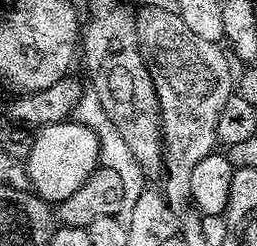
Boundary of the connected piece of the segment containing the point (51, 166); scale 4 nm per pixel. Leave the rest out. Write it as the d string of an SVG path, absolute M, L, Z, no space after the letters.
M73 120L48 124L34 134L32 152L28 152L24 161L33 193L45 202L57 204L68 200L68 196L98 169L98 137L92 128Z

